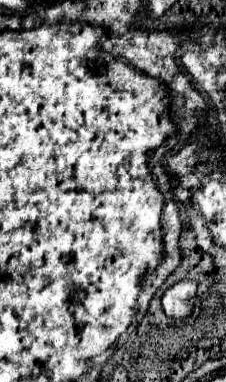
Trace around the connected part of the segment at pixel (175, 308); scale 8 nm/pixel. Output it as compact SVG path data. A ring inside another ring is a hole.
M180 280L174 286L170 286L162 296L162 308L164 308L166 316L176 318L176 320L186 318L194 308L194 304L192 304L194 296L196 296L194 280Z

